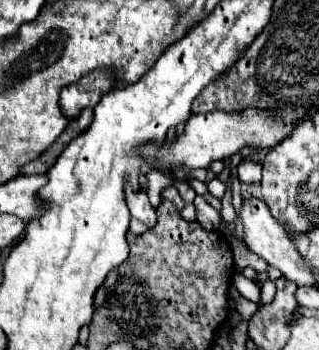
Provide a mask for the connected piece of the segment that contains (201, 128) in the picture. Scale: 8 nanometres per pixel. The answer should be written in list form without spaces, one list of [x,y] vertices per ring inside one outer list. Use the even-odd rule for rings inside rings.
[[[247,109],[247,113],[231,115],[231,113],[207,113],[207,115],[191,115],[181,135],[175,137],[173,143],[163,143],[159,147],[159,157],[151,165],[161,169],[163,173],[171,173],[173,167],[209,167],[215,159],[225,159],[235,155],[241,147],[253,145],[259,149],[275,147],[287,133],[293,131],[291,117],[295,117],[295,109],[291,113],[283,113],[283,119],[267,117],[267,113],[259,113],[259,109]]]

